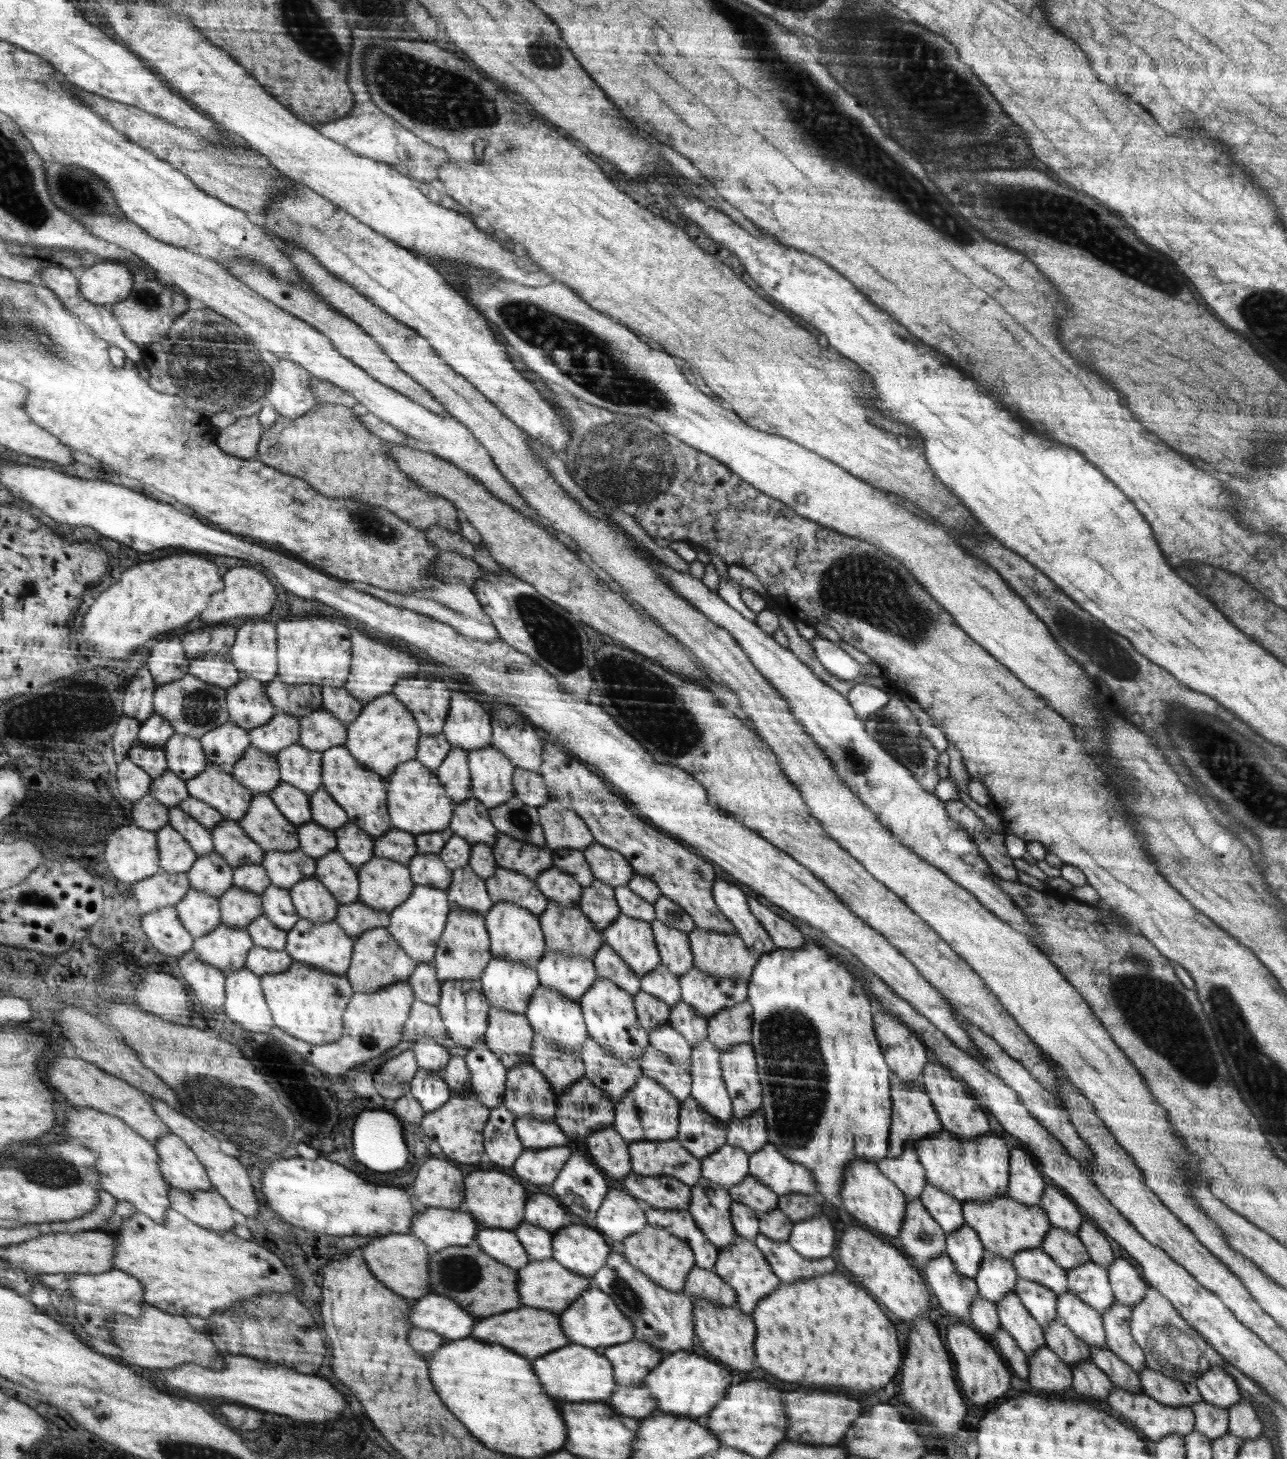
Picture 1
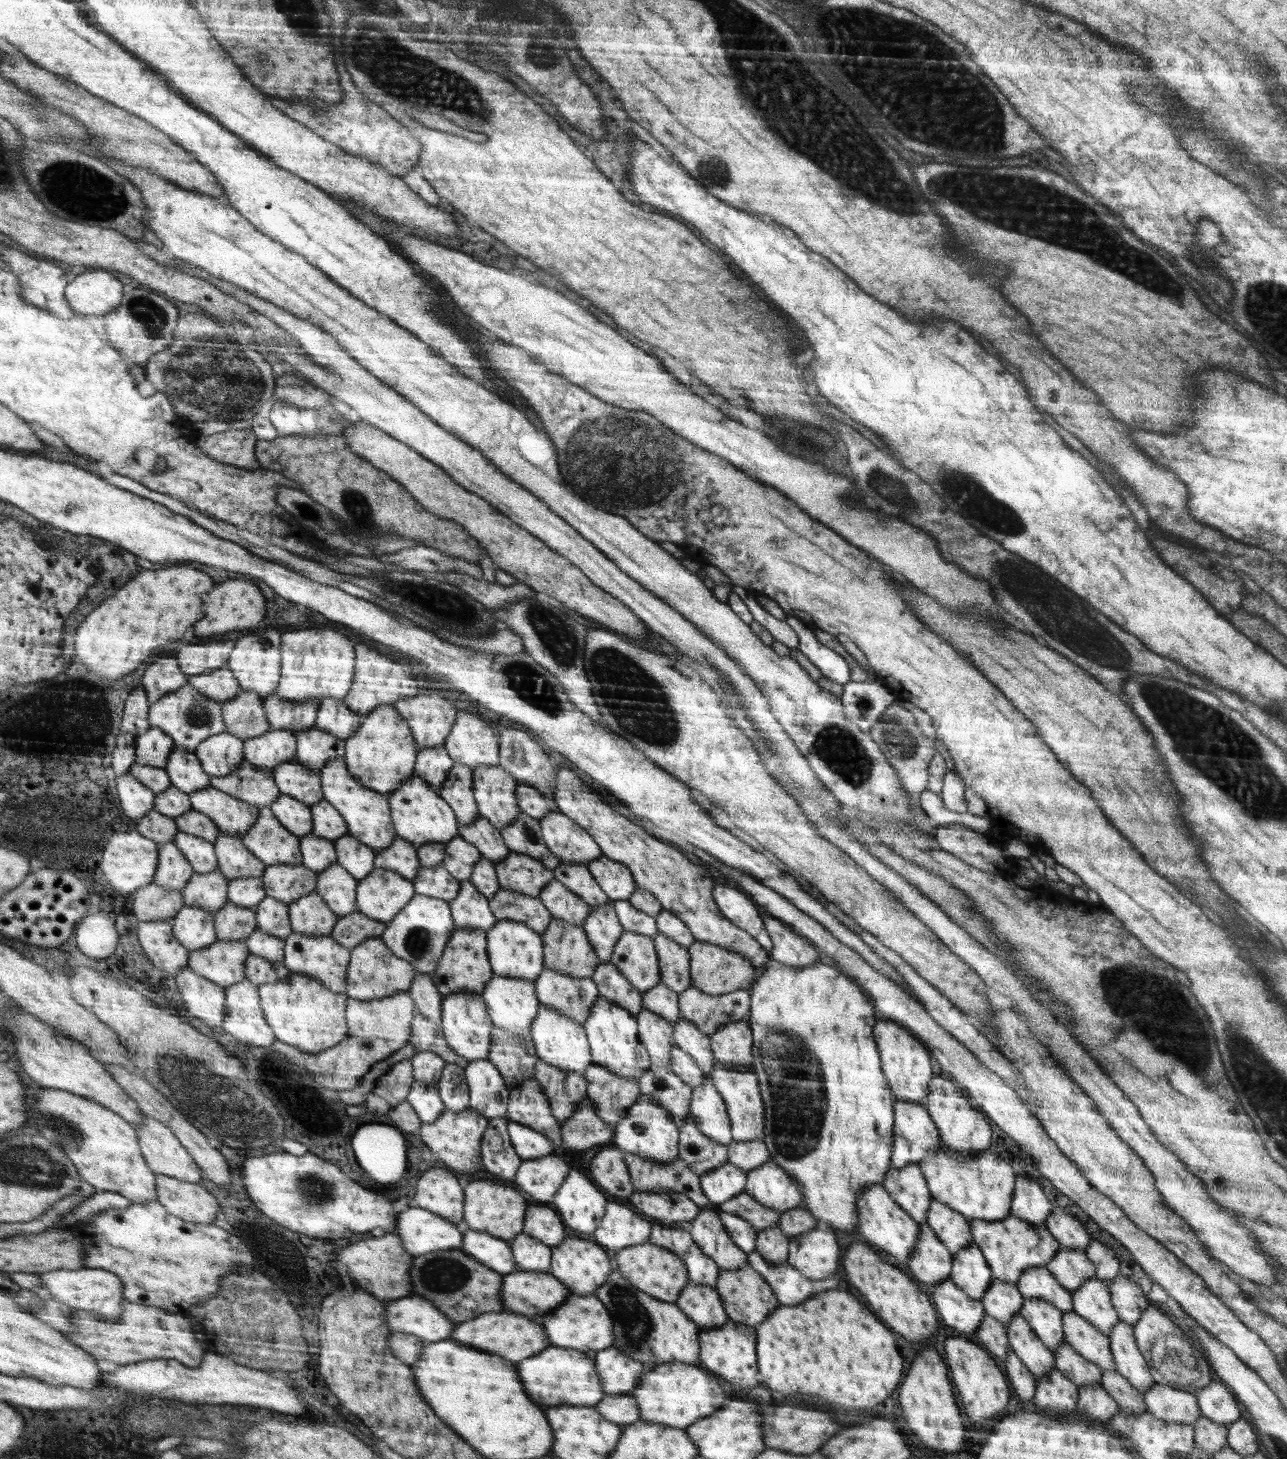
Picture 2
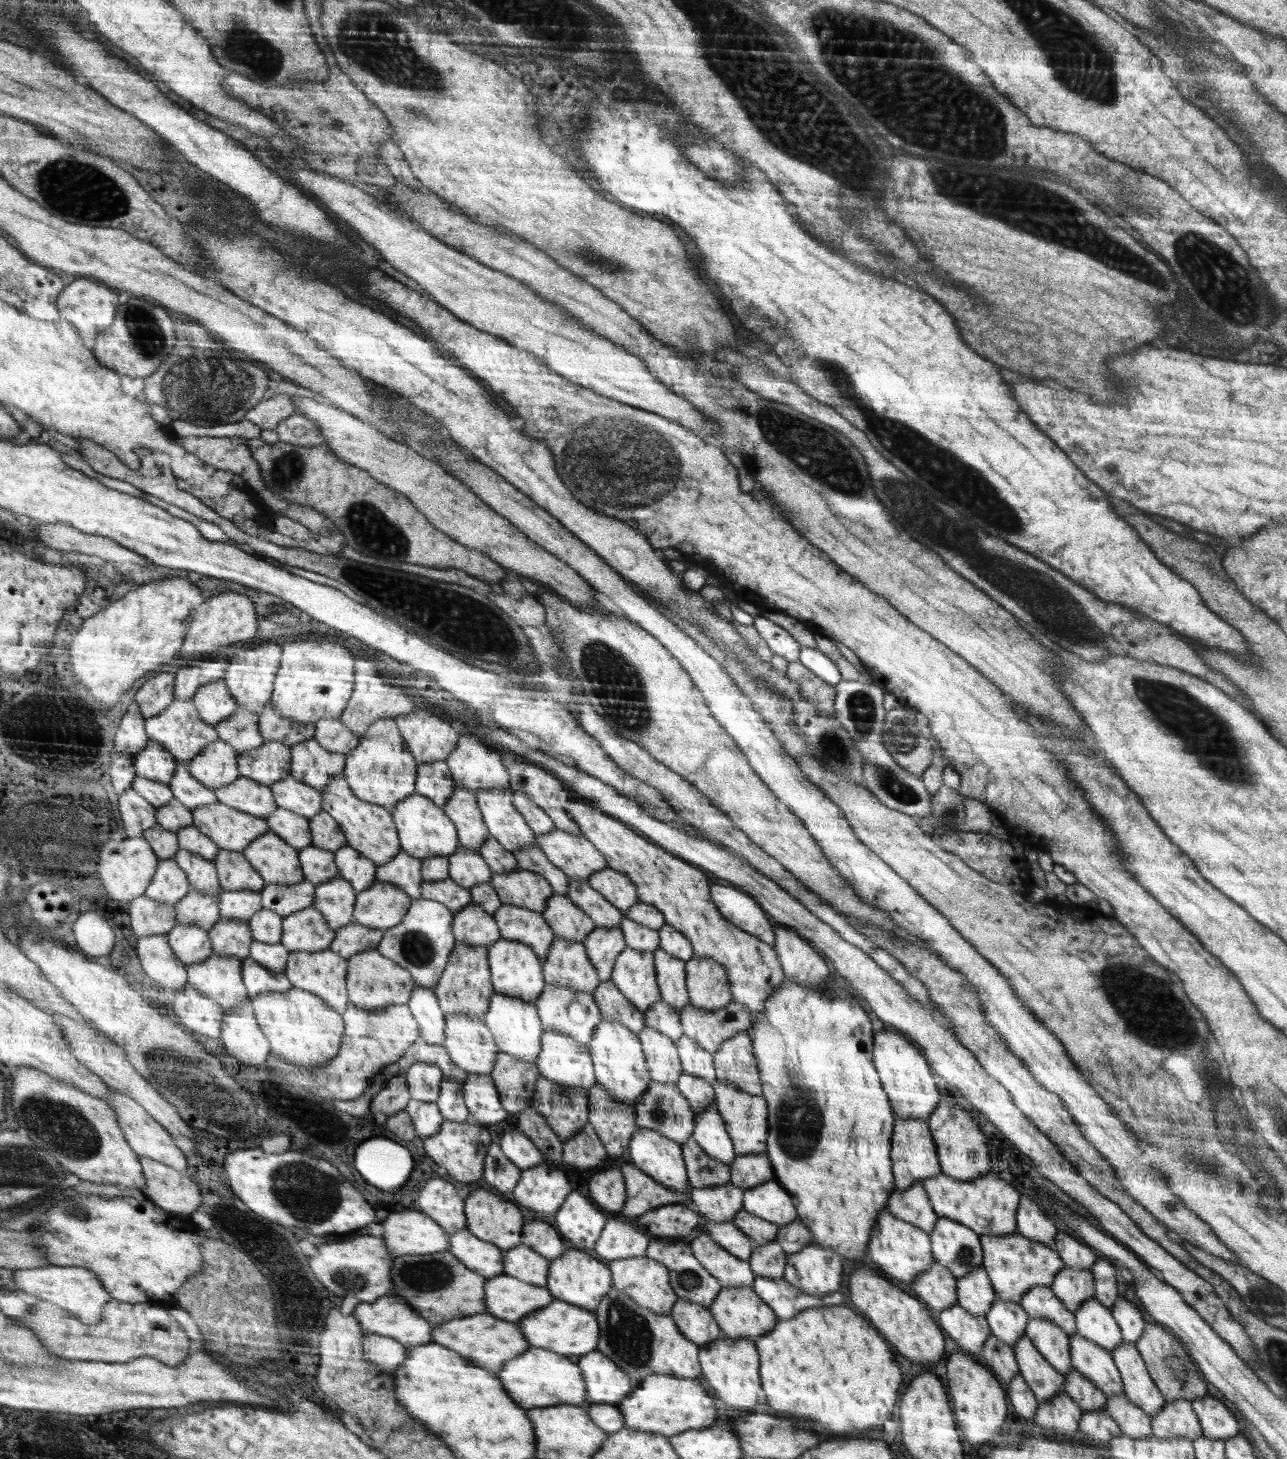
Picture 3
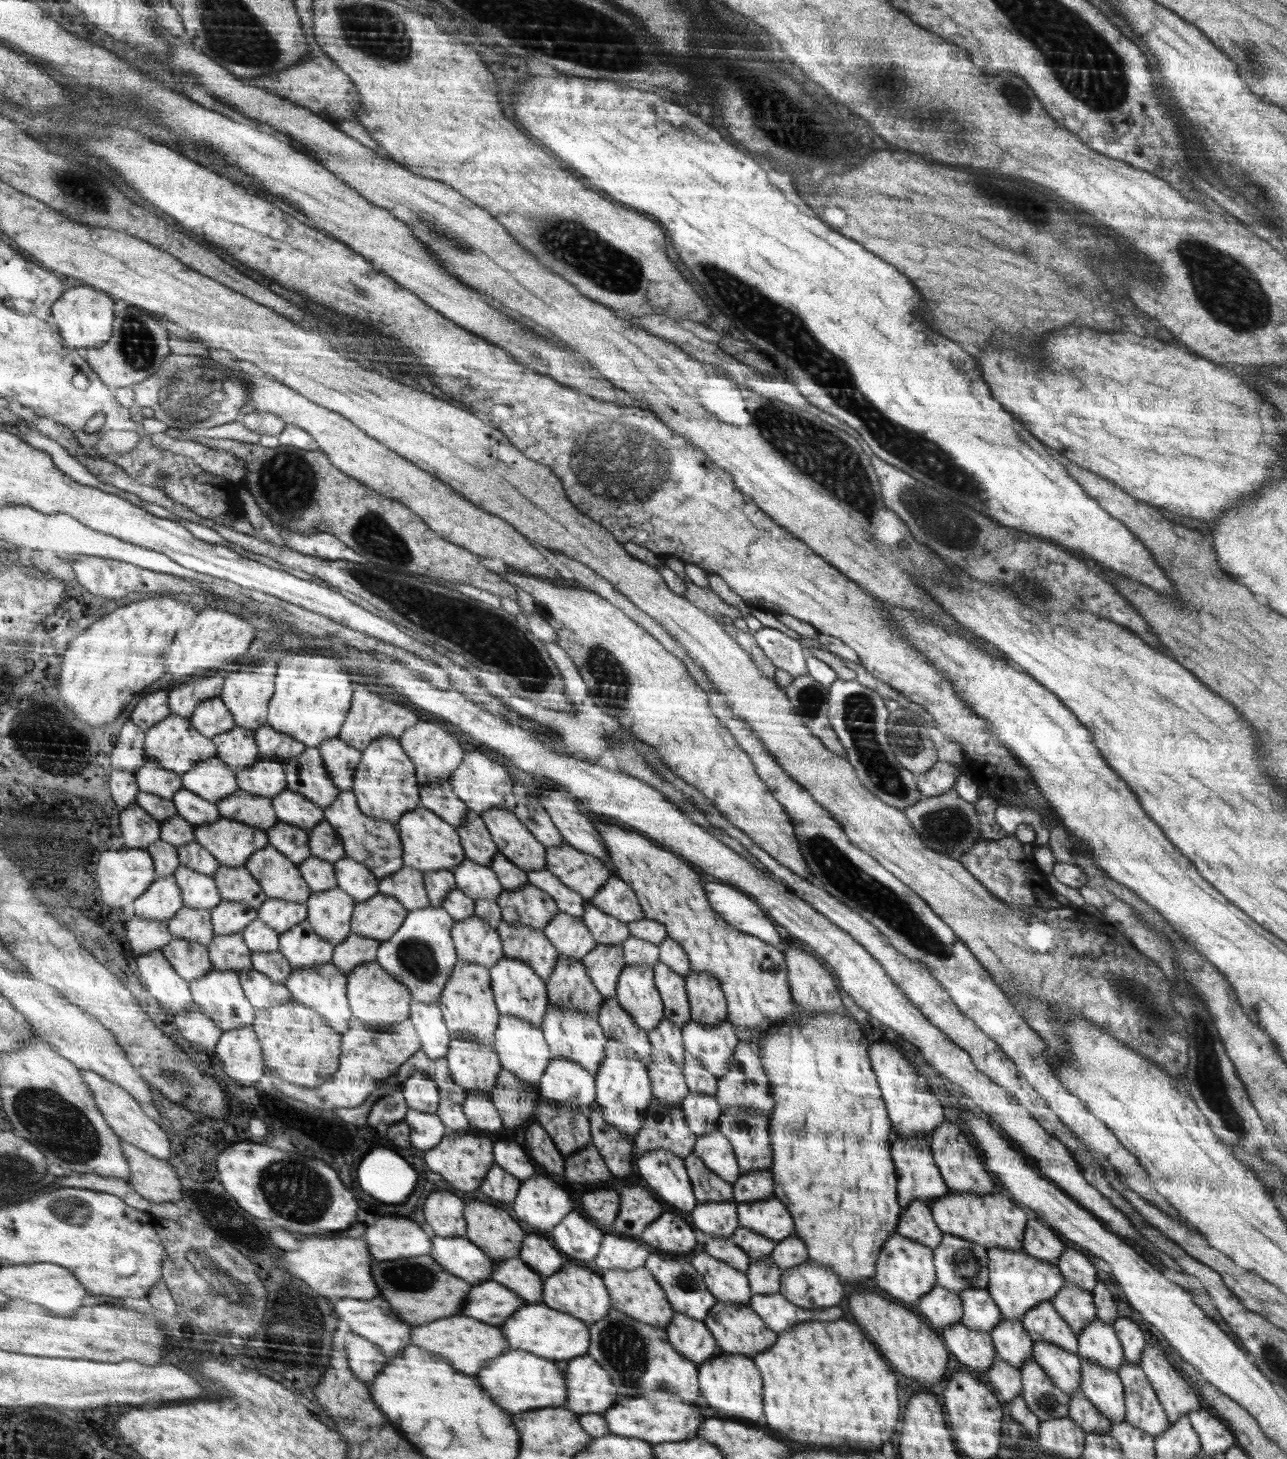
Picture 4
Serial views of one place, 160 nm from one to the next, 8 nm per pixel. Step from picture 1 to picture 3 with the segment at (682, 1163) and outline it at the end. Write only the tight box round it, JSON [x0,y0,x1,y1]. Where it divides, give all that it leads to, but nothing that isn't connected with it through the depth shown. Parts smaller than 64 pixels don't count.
[621,1163,693,1218]

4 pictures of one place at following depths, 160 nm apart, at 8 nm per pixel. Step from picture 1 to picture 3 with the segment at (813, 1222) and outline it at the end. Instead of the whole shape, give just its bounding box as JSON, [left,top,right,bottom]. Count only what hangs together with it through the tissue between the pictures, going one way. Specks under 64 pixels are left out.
[783,1244,842,1295]

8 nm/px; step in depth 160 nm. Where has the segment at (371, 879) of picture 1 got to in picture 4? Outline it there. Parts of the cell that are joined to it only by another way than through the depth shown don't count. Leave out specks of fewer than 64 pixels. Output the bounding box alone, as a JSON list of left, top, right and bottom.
[352,894,407,942]

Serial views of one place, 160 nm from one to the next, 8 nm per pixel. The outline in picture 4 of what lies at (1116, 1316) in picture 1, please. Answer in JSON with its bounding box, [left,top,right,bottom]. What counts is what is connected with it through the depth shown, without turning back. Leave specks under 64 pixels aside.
[1118,1361,1170,1438]

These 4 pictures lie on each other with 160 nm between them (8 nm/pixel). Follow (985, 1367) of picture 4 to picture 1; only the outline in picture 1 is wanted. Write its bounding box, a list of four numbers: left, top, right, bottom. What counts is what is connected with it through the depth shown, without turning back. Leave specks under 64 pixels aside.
[923,1252,979,1320]

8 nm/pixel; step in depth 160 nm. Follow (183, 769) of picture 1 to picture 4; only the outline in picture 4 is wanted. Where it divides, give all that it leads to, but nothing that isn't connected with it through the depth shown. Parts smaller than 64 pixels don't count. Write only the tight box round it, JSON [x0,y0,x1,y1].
[173,788,223,828]

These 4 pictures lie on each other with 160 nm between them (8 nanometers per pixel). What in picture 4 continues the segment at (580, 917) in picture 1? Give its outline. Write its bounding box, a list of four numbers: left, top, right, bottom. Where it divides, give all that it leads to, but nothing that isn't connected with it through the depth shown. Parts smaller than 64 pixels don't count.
[545,956,606,1018]

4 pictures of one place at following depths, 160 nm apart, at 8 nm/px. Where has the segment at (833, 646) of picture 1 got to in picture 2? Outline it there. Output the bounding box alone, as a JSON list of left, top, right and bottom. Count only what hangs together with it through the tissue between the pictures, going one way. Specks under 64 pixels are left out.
[792,622,851,684]

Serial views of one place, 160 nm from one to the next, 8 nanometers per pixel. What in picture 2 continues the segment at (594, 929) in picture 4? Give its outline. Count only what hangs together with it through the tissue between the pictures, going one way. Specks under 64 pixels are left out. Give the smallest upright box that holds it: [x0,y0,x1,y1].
[554,862,613,909]

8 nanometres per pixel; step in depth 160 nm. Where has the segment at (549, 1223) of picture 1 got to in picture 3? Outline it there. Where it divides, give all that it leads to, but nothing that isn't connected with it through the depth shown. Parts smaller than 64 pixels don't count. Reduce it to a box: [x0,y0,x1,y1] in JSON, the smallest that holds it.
[523,1218,564,1262]

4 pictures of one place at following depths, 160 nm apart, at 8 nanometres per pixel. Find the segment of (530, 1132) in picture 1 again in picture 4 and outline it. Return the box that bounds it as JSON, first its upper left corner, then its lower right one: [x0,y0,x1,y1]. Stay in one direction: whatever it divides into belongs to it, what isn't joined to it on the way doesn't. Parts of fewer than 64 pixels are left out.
[495,1141,534,1181]

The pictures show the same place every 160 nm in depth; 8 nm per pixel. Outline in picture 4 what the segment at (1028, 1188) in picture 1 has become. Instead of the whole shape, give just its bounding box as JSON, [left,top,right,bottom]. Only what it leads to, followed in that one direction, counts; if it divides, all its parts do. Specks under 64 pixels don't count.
[1023,1217,1065,1266]

